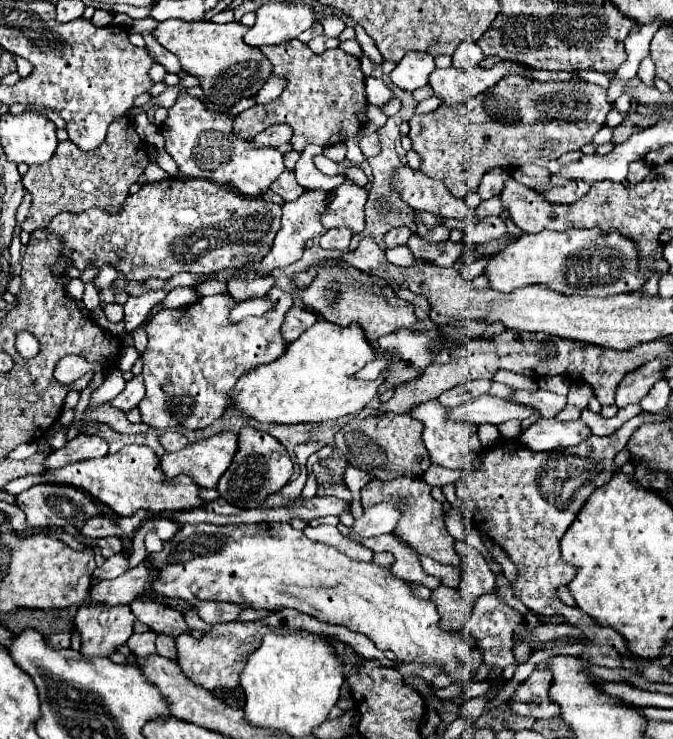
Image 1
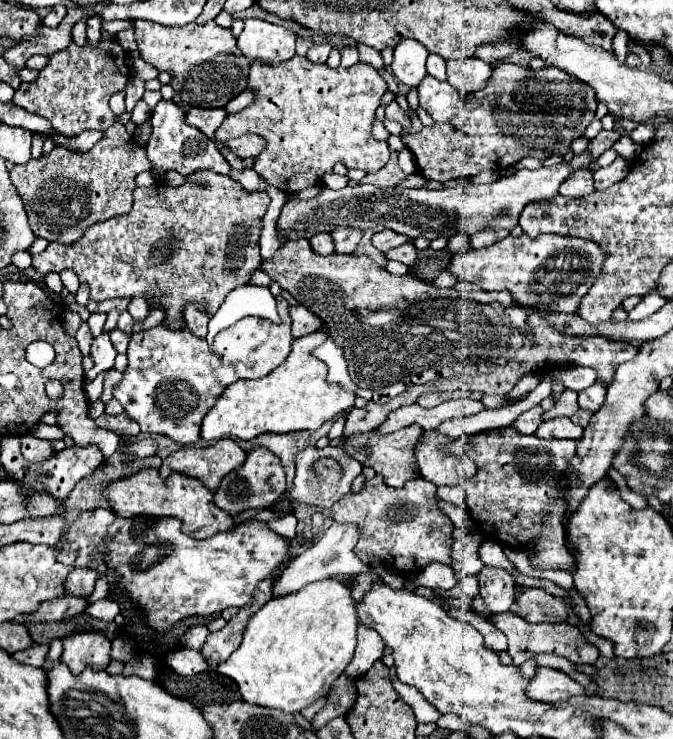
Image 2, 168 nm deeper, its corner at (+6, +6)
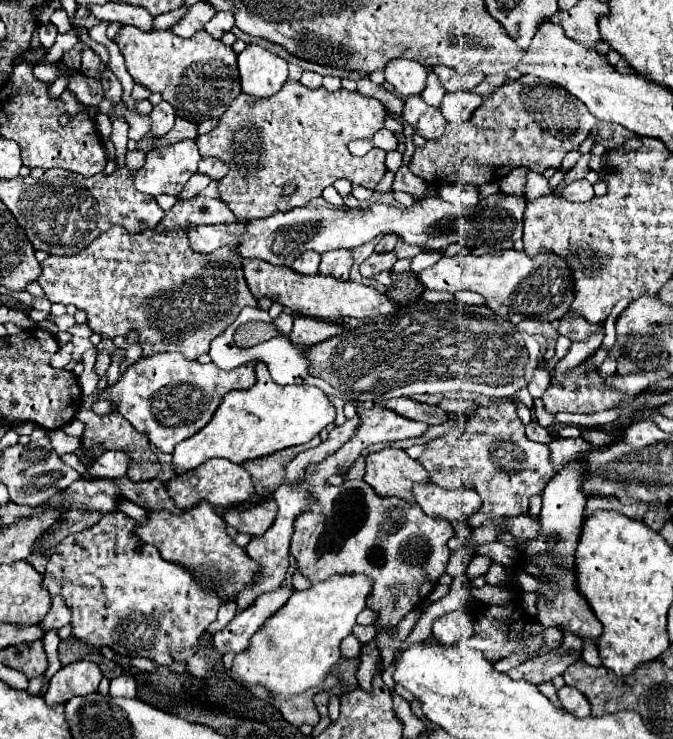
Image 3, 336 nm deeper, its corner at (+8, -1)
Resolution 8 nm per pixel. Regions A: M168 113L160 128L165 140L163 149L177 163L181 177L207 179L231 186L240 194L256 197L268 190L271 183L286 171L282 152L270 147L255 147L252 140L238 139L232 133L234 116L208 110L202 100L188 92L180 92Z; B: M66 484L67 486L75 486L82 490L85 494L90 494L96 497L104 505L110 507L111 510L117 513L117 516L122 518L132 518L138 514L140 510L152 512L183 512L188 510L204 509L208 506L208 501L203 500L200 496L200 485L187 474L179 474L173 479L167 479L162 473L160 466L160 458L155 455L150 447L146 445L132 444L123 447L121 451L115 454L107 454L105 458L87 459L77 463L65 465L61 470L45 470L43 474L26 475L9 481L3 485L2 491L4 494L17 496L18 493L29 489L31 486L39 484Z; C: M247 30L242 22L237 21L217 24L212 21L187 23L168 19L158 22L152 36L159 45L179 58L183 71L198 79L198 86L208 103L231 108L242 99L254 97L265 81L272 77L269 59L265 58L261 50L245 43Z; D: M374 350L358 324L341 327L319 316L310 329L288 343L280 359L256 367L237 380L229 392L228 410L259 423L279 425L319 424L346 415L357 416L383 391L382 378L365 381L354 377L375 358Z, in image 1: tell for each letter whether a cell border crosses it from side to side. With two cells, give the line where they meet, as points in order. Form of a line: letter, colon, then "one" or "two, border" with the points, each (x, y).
A: one
B: one
C: one
D: one

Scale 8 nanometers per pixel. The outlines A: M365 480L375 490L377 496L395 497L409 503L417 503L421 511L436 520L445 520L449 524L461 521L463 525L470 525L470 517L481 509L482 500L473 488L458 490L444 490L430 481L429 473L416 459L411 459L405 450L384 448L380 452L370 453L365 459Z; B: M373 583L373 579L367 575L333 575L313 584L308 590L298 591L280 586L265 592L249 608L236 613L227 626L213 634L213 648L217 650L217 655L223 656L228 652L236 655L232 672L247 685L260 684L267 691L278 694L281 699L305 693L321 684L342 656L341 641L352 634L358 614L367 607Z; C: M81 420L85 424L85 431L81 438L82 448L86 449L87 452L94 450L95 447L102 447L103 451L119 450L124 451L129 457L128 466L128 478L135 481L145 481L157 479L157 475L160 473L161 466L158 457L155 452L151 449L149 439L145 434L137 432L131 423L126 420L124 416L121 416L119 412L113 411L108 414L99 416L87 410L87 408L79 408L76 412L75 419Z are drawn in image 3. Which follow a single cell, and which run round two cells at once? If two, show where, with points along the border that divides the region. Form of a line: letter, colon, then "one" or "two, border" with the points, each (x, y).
A: two, border (429, 481), (417, 482), (413, 486), (412, 496), (415, 502)
B: two, border (294, 589), (289, 598), (250, 638), (246, 648), (236, 655)
C: one

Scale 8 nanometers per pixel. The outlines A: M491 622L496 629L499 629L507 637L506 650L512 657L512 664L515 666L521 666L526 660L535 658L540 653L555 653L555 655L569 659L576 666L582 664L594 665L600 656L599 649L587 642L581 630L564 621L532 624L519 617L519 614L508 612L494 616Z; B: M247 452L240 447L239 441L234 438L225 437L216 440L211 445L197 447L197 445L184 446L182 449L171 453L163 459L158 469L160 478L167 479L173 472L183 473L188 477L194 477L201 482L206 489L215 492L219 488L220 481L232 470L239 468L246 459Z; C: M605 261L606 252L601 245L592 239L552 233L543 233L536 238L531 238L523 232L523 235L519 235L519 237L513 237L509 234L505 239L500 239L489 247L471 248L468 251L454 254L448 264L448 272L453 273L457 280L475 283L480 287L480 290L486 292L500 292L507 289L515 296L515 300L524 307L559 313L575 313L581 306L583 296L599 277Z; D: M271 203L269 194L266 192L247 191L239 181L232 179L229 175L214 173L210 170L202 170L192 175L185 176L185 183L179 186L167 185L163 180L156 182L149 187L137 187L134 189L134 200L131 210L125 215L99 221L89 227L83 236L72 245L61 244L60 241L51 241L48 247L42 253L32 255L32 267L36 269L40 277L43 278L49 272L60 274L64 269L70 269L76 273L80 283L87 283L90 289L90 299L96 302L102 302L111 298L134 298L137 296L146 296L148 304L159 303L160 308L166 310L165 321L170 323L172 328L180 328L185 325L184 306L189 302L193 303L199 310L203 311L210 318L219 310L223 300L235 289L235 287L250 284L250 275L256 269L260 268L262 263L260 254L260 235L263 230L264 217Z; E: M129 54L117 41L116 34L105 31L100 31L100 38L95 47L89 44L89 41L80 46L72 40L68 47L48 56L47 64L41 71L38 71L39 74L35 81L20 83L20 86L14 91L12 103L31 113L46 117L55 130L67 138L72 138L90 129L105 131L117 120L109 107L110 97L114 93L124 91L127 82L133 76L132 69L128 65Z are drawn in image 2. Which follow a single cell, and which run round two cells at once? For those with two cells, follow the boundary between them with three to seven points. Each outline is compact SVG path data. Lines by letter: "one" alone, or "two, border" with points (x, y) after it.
A: one
B: one
C: one
D: one
E: one

